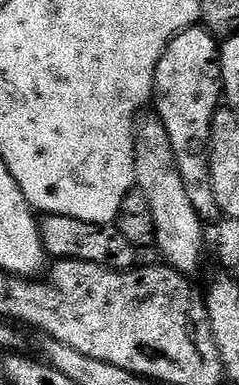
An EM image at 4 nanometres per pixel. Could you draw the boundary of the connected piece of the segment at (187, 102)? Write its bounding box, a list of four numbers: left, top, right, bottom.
[151,28,223,224]

